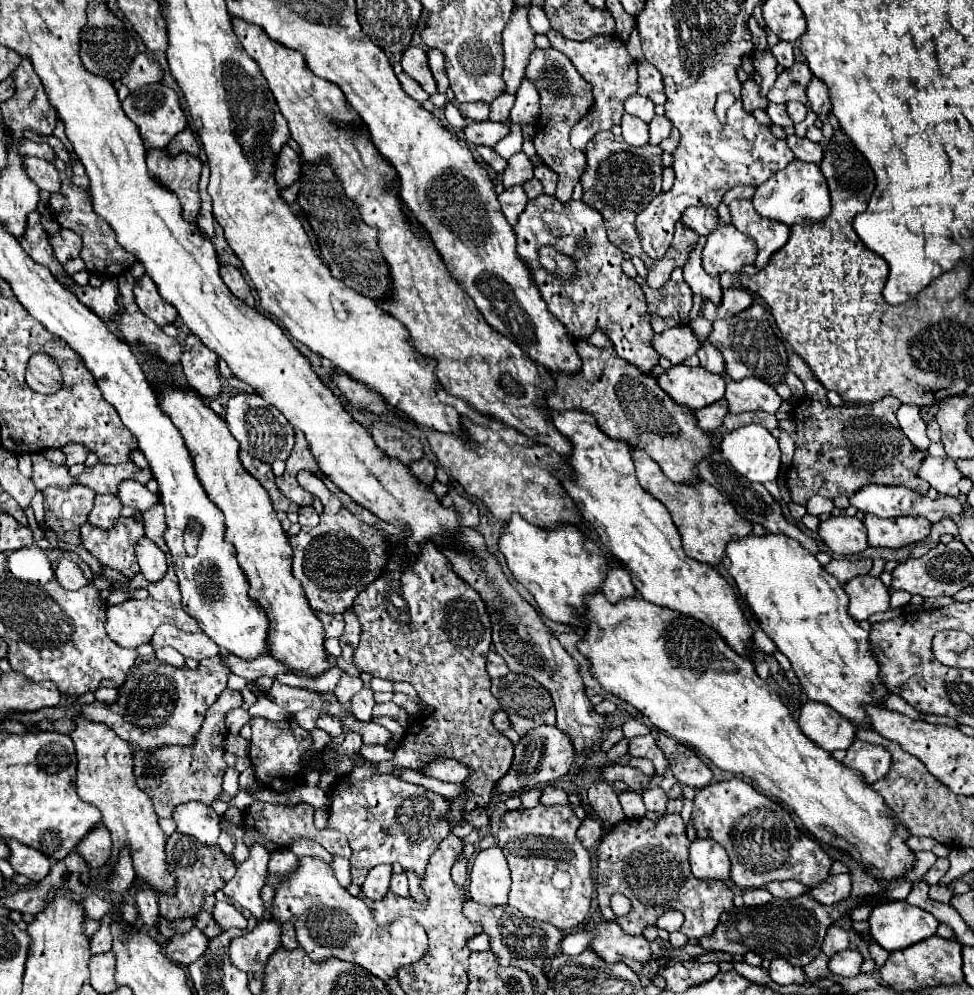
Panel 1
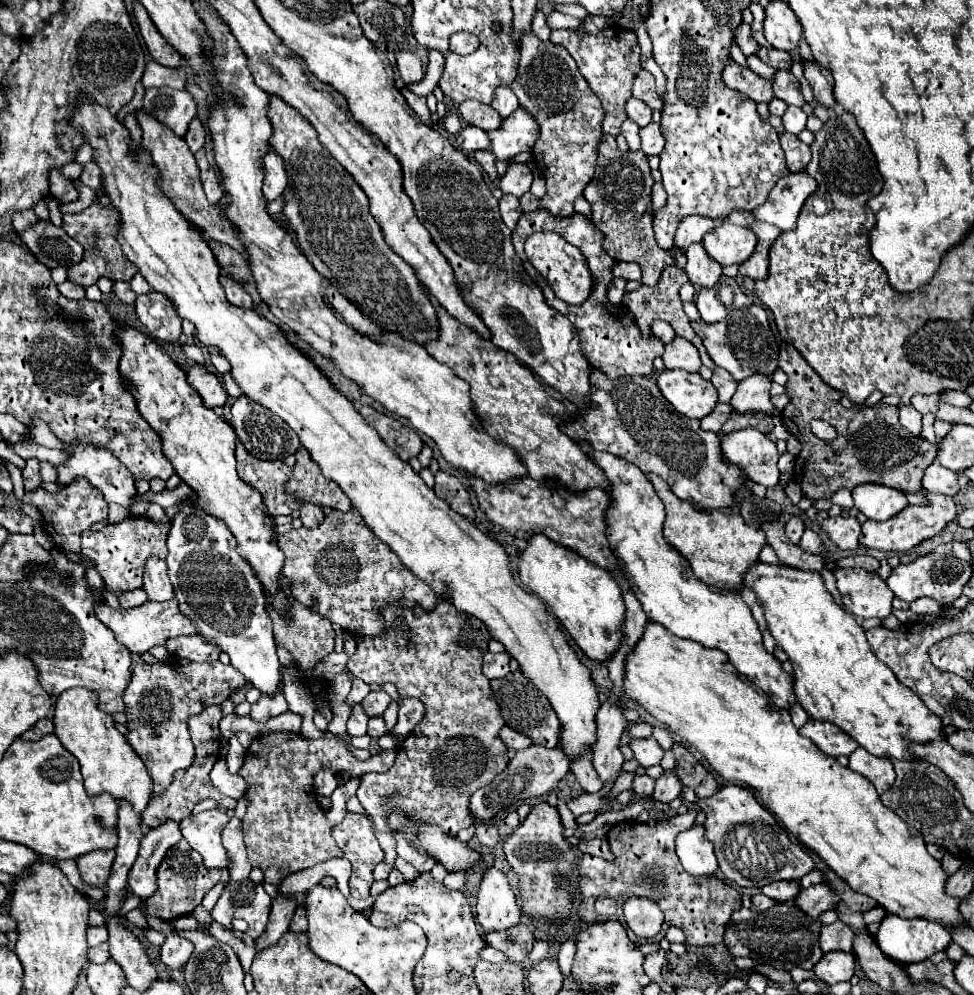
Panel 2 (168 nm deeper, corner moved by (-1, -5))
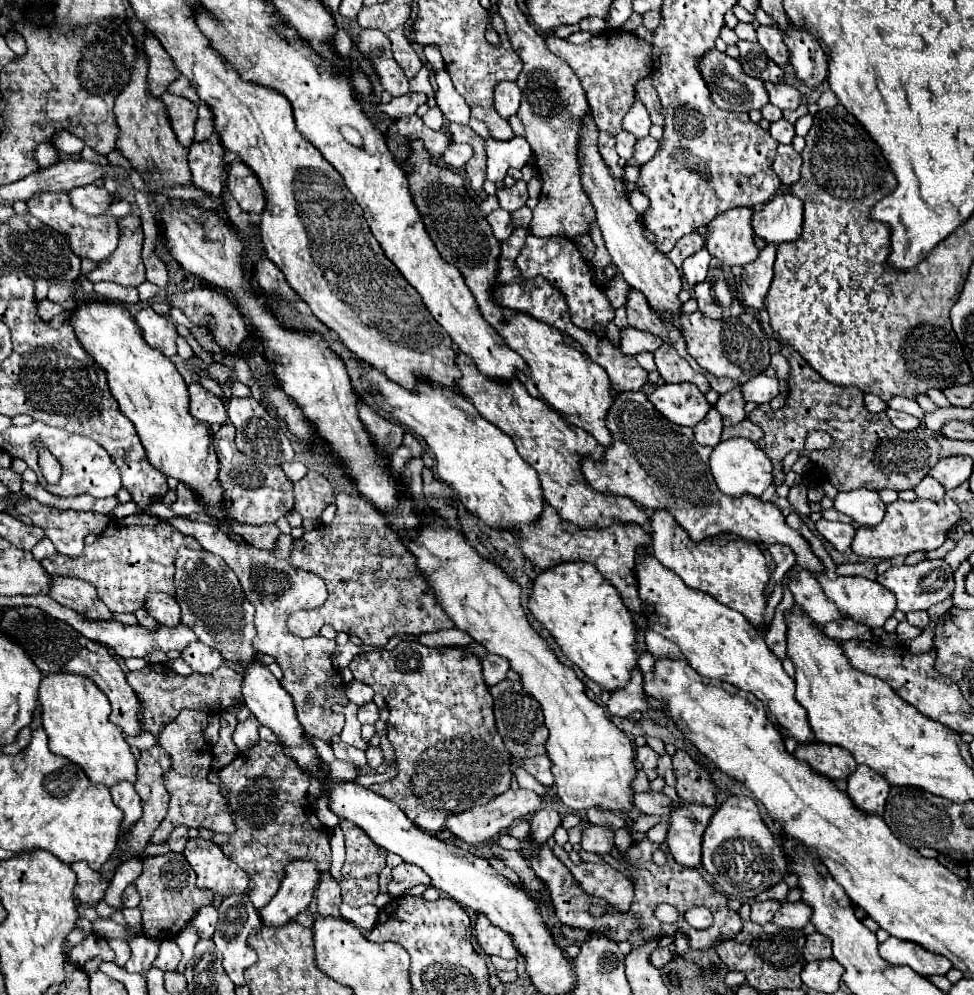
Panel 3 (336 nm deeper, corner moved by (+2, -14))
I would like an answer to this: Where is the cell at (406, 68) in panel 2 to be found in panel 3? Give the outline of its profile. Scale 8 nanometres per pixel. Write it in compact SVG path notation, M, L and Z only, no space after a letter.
M362 30L354 40L358 52L372 62L374 72L386 92L392 96L404 96L408 92L408 78L392 56L390 40L378 30Z

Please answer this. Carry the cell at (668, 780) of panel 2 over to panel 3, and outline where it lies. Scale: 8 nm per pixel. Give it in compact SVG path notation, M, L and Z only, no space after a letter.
M664 754L664 756L660 756L660 758L658 758L658 774L660 774L662 778L666 778L666 784L668 784L668 786L674 786L672 760L670 760L670 756L668 756L668 754Z

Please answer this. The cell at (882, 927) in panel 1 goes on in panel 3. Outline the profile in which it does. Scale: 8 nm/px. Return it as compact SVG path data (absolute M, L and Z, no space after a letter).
M888 938L880 944L880 956L896 966L910 966L920 976L934 976L934 974L946 974L952 964L944 956L926 952L918 944L908 944L896 938Z

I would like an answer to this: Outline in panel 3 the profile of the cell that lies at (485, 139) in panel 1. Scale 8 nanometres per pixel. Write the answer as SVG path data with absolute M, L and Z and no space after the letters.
M450 144L442 154L444 164L452 170L462 170L470 158L472 158L472 146L468 144Z

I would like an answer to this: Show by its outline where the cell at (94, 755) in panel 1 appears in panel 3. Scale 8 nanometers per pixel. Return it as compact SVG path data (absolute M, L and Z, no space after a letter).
M58 674L44 676L38 690L42 724L50 740L50 750L82 766L92 782L112 786L128 780L136 782L136 758L124 740L124 732L110 722L110 702L104 692L86 676Z

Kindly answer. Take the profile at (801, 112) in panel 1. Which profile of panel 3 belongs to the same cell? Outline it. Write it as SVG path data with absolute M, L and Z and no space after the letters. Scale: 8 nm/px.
M784 118L774 122L770 126L770 136L778 142L778 144L792 144L792 138L794 138L794 124L786 122Z

